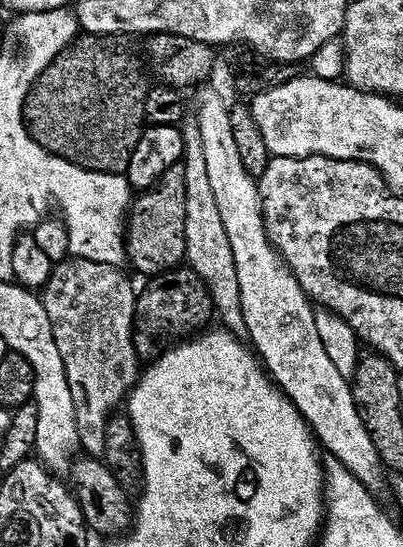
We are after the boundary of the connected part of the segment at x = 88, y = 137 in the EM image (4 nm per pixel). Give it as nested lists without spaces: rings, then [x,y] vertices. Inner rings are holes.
[[[82,33],[75,37],[73,41],[70,41],[68,47],[64,47],[64,51],[60,51],[60,55],[56,55],[56,59],[52,59],[52,63],[48,63],[48,67],[44,67],[44,71],[40,71],[40,75],[34,80],[34,86],[30,88],[22,104],[22,119],[25,121],[32,139],[36,139],[36,143],[40,143],[40,147],[44,147],[46,152],[56,155],[65,161],[70,161],[73,165],[79,165],[97,173],[125,173],[128,167],[128,159],[132,159],[132,151],[136,151],[136,143],[140,143],[140,135],[147,124],[146,116],[144,115],[144,99],[146,98],[148,81],[142,78],[144,65],[140,60],[139,54],[137,57],[122,41],[125,40],[118,35]]]

